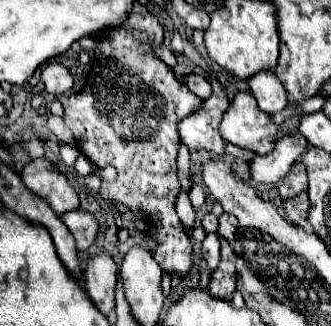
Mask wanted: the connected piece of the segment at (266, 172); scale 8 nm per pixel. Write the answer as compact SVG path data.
M297 131L297 135L281 135L275 141L275 149L269 155L253 159L249 171L257 183L275 187L305 151L307 151L307 141L301 135L301 131Z

